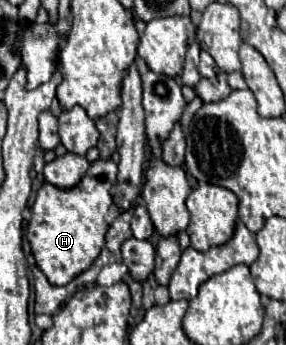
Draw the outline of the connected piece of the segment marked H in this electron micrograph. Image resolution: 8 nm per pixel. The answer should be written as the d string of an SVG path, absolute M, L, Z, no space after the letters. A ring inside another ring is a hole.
M112 160L92 162L80 184L74 188L58 188L48 182L38 190L36 200L30 208L30 224L26 238L30 242L36 264L46 274L50 284L64 286L84 272L100 254L104 236L108 230L106 214L112 206L112 186L116 184L118 166Z

